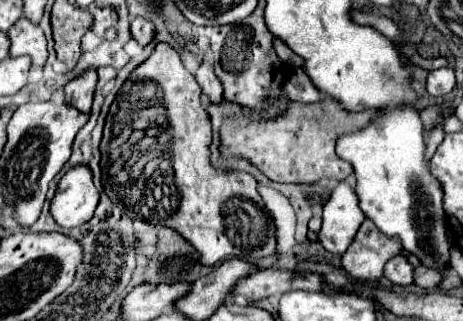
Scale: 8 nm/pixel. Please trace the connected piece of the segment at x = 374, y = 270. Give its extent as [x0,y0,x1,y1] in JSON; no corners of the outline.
[342,219,402,281]

